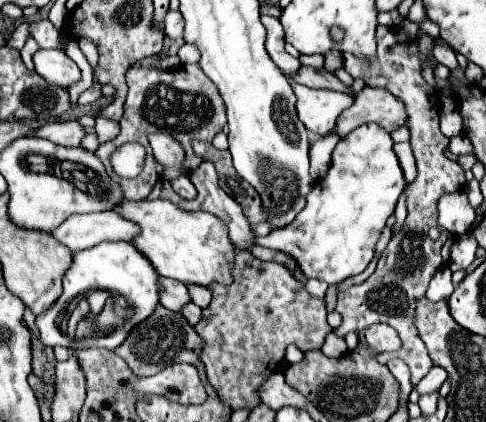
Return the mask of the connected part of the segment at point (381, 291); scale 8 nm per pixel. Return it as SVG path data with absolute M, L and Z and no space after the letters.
M379 25L377 27L377 59L375 61L363 61L363 59L357 59L355 55L351 53L343 53L343 69L351 75L351 77L363 77L367 85L371 87L385 87L387 91L391 91L393 95L397 95L405 107L407 107L407 127L411 131L411 147L413 147L413 153L415 153L415 159L417 159L417 169L419 169L419 175L417 179L407 185L405 193L407 193L407 219L403 223L403 227L399 231L393 233L387 249L381 253L379 257L379 263L377 263L377 269L375 273L361 285L353 285L345 291L339 291L337 293L337 311L341 313L343 317L343 323L335 329L335 333L339 337L345 337L349 331L357 329L365 329L369 325L375 325L375 323L389 323L393 329L397 329L401 341L403 341L403 347L399 351L395 352L383 352L377 357L377 361L382 365L386 365L390 360L403 359L407 365L409 365L409 371L411 371L411 383L417 385L425 375L427 371L433 367L433 361L431 357L427 355L427 349L425 349L425 343L419 339L417 335L417 329L413 325L413 313L415 313L415 303L425 295L427 287L429 287L429 281L431 277L435 275L437 269L449 265L449 249L453 245L453 235L449 231L439 231L439 237L437 239L431 239L429 237L429 229L431 227L437 227L437 201L443 193L447 191L457 191L457 189L463 189L465 187L465 171L459 163L447 159L445 155L445 149L449 145L449 139L439 131L439 99L435 95L435 91L427 85L427 81L423 79L421 75L421 57L419 57L419 49L417 49L417 43L409 41L409 43L399 43L393 29L391 27L385 27L385 25Z

